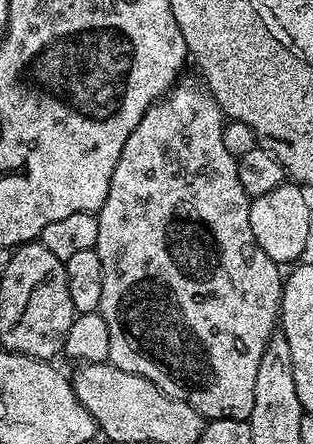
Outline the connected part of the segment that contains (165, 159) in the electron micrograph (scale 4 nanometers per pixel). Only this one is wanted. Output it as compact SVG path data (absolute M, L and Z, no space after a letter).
M175 83L174 87L162 99L155 100L147 108L146 113L140 118L136 130L132 130L128 142L124 142L124 150L112 170L112 180L108 186L108 198L104 198L104 206L96 213L98 217L98 237L94 243L94 248L100 254L100 266L104 266L104 290L100 290L98 311L101 312L104 322L108 322L108 338L110 339L109 363L114 364L120 370L128 370L128 374L140 374L140 378L148 378L148 382L155 384L164 394L168 394L180 402L188 402L188 406L195 408L204 418L209 418L210 420L223 420L224 418L249 420L252 414L252 402L256 394L256 369L260 367L260 354L264 354L264 346L268 344L276 328L276 317L279 315L282 306L284 276L283 273L278 273L281 272L279 265L275 264L272 258L268 258L268 254L264 254L264 250L260 250L260 246L256 242L256 234L252 234L252 222L250 221L250 202L252 197L244 190L244 186L240 182L240 174L238 173L238 160L236 156L230 153L230 148L226 145L226 136L222 133L224 117L221 106L214 101L213 94L207 92L205 87L198 85L197 88L194 84L182 83Z

